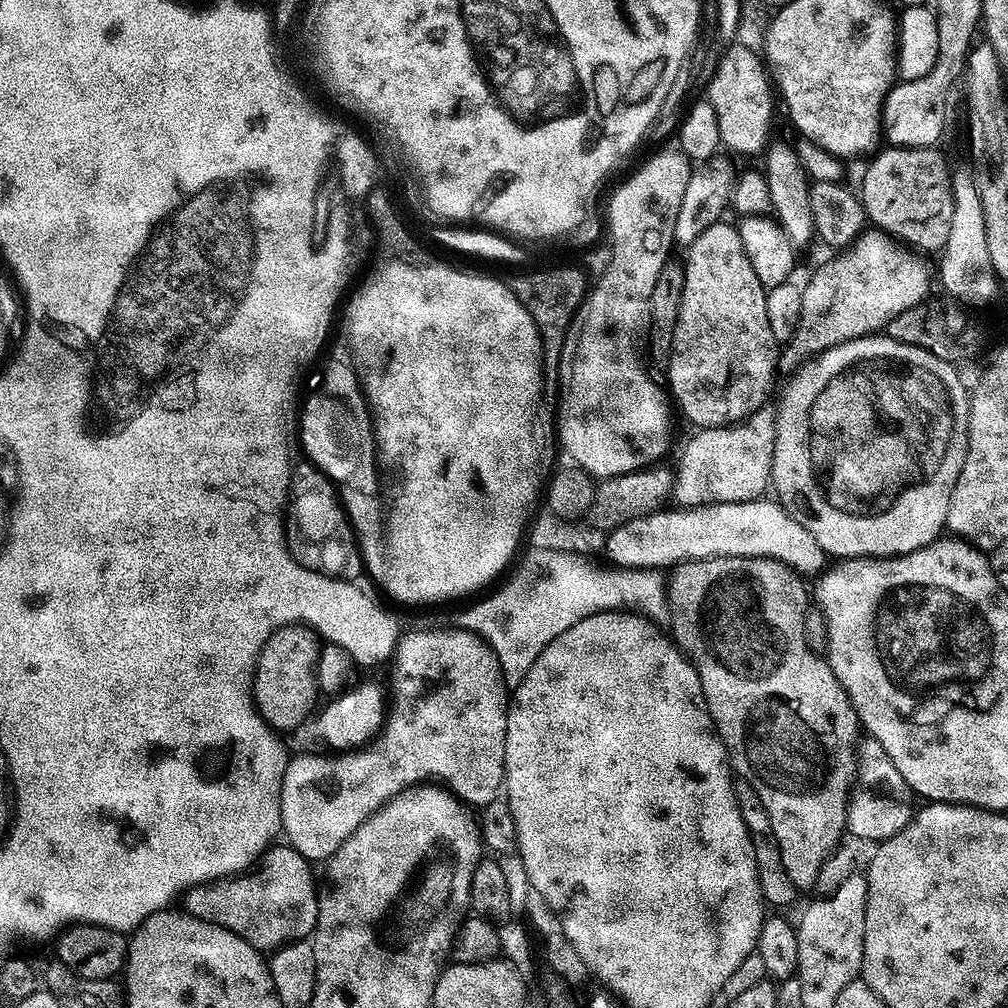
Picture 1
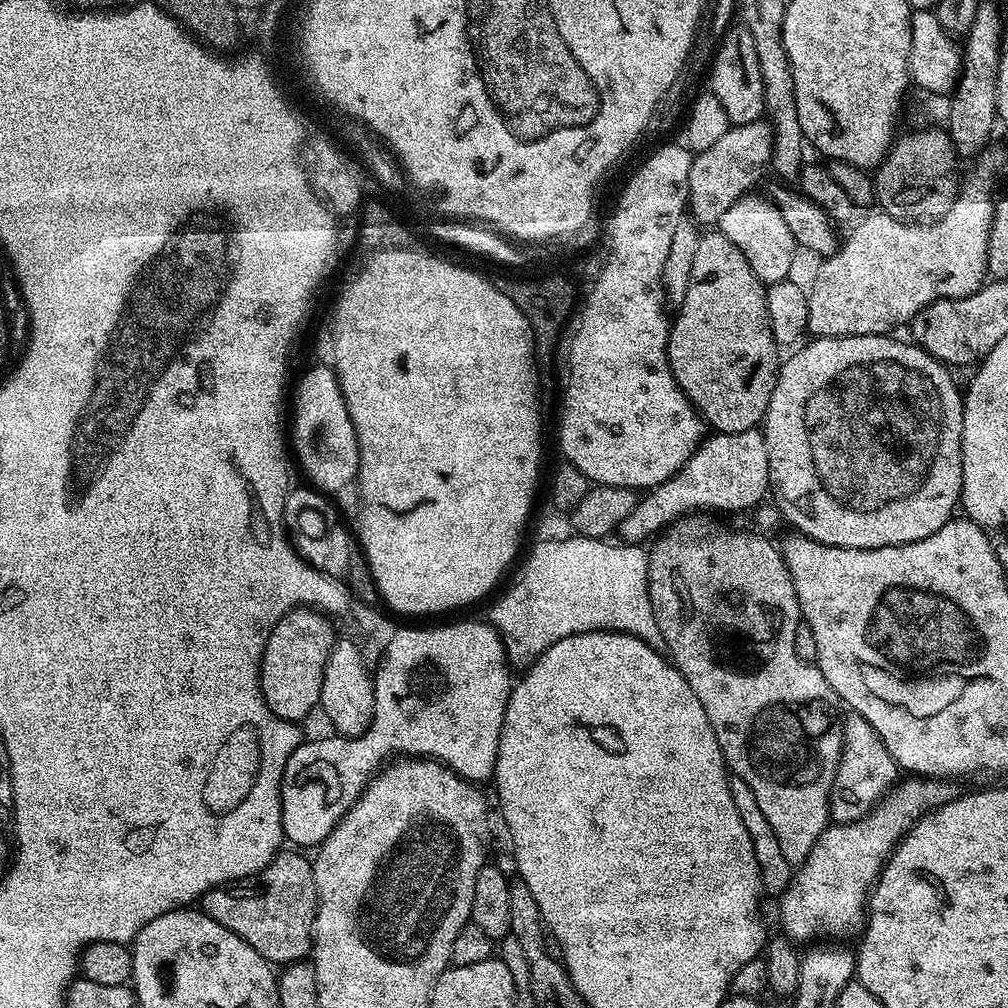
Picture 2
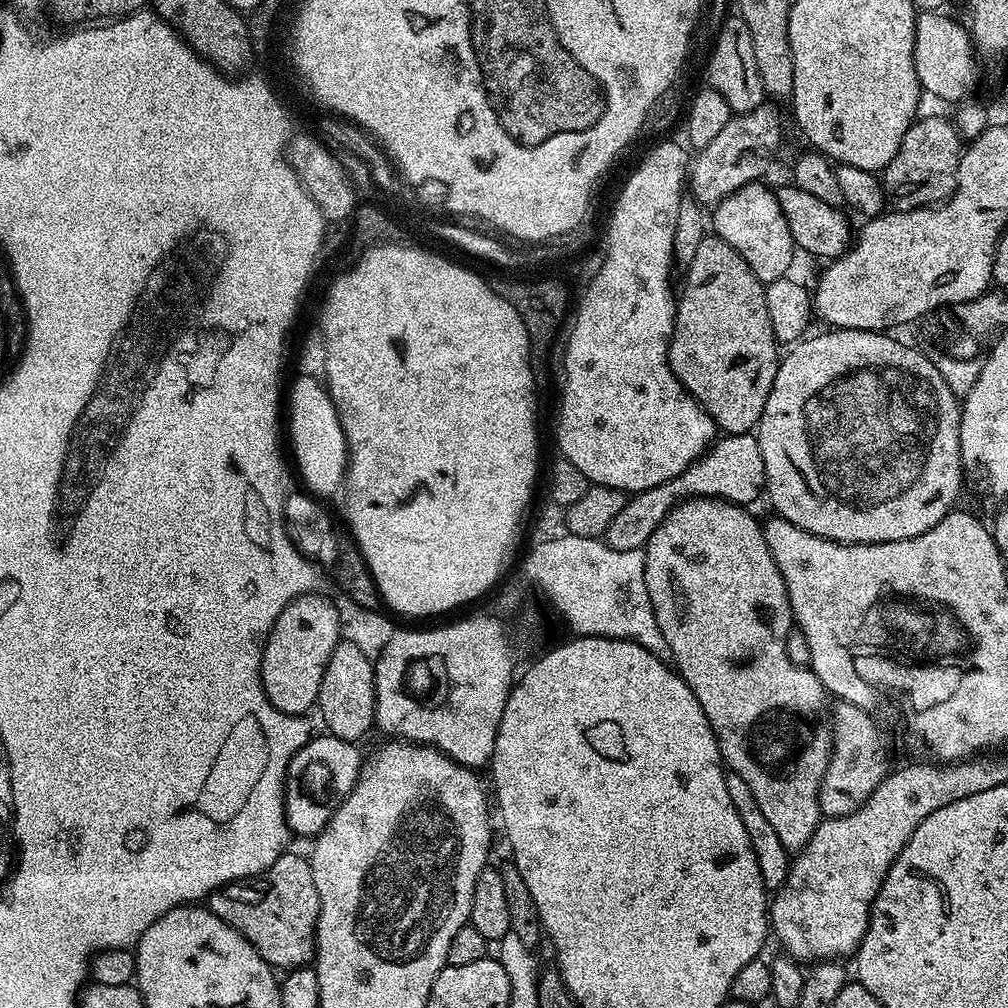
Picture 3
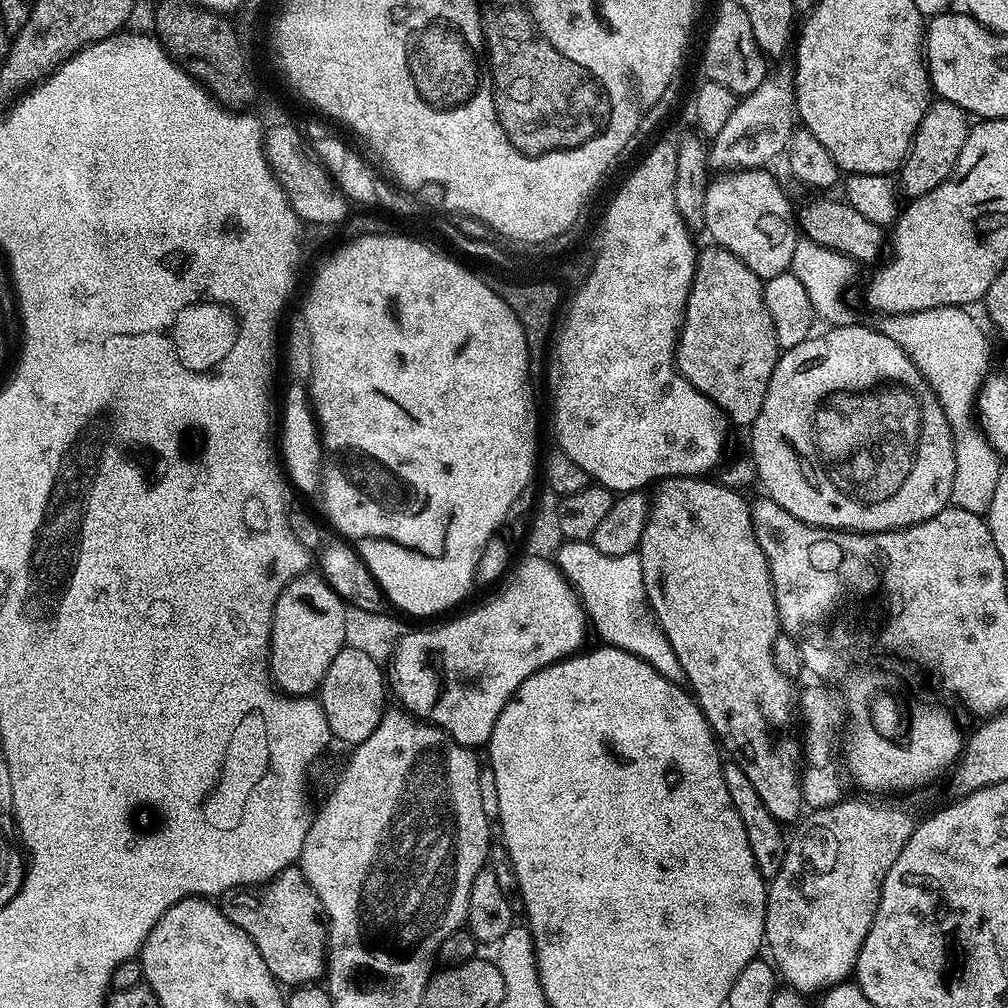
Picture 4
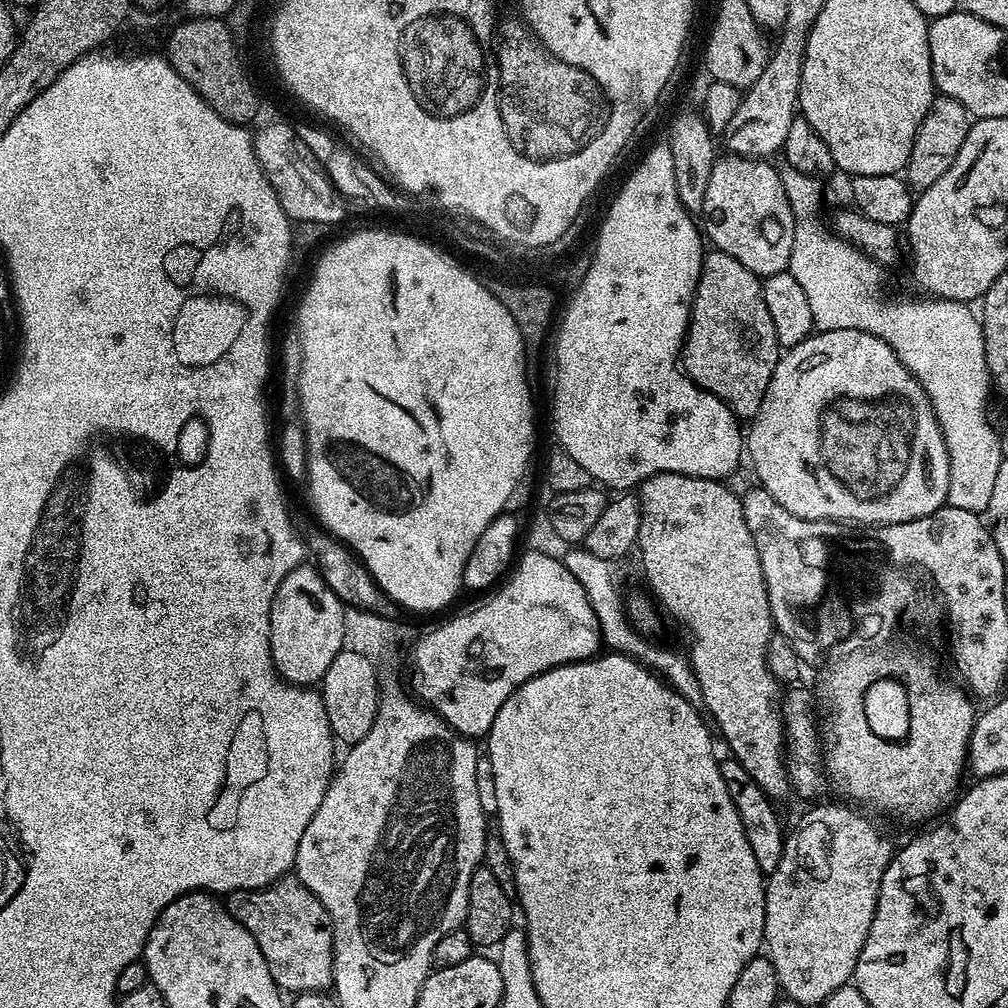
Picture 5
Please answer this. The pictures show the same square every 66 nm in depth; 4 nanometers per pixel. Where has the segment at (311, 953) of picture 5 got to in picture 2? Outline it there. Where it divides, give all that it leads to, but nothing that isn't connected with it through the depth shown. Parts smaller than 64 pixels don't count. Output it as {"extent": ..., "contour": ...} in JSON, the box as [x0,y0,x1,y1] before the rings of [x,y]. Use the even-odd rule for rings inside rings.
{"extent":[199,850,316,966],"contour":[[[281,850],[254,876],[219,884],[199,897],[199,911],[214,922],[226,926],[242,938],[273,966],[292,964],[305,959],[312,951],[312,934],[316,926],[316,883],[312,860],[296,850]]]}

